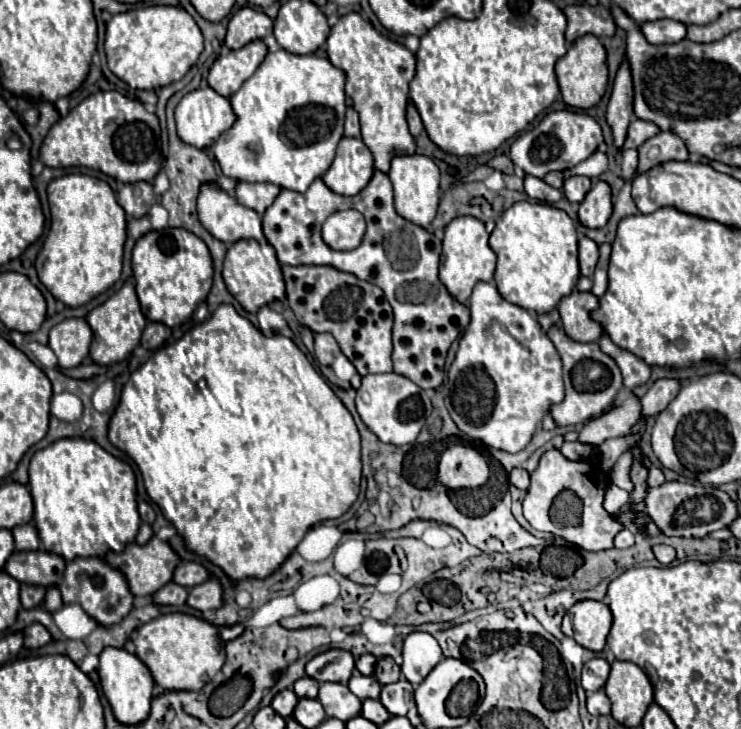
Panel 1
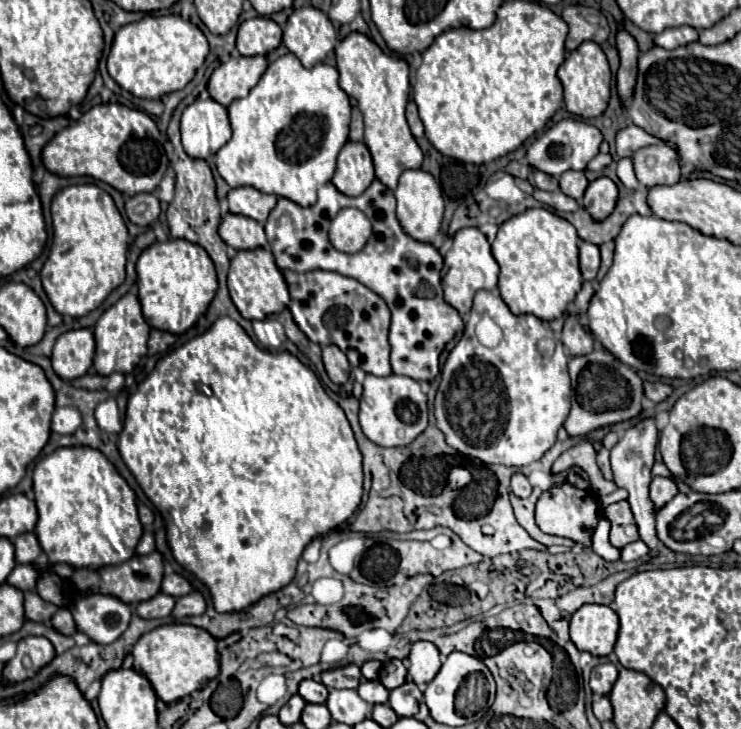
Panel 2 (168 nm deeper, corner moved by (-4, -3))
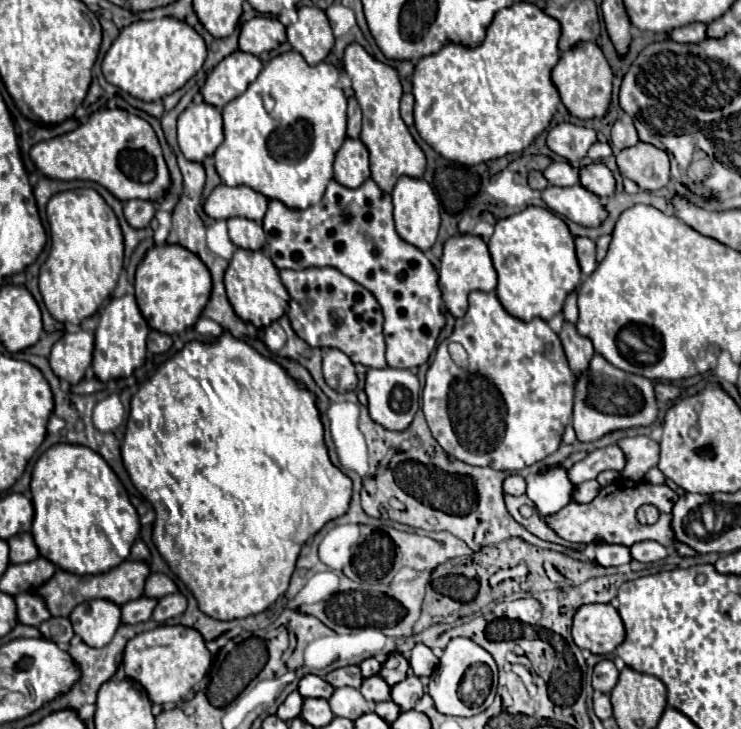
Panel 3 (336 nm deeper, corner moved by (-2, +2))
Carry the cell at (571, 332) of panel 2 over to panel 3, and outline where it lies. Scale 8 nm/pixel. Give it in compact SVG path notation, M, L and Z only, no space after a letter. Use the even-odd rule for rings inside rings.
M569 322L563 324L563 330L561 330L559 338L563 342L565 356L569 360L571 370L575 372L575 376L579 376L581 372L585 372L585 368L589 368L589 360L595 354L591 340L585 338L585 336L581 336L577 332L577 328L573 324L569 324Z

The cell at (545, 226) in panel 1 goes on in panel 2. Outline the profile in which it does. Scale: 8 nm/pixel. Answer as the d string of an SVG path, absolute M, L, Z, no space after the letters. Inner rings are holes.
M527 209L499 225L493 257L501 267L499 293L515 315L531 313L543 321L561 317L581 289L579 235L575 227L549 209Z

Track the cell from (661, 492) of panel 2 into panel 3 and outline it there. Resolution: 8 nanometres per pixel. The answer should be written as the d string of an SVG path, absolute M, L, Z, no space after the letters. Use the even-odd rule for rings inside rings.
M619 478L613 484L601 488L601 496L597 494L589 504L579 504L579 502L571 500L559 512L543 516L543 522L557 536L561 536L567 542L575 542L575 544L605 542L605 544L633 546L643 540L655 540L655 542L663 544L665 548L673 548L679 556L685 556L685 558L697 556L697 552L693 552L693 548L689 548L687 544L677 544L677 540L673 540L673 530L669 528L669 524L671 524L671 508L677 500L679 500L679 496L667 484L654 485L646 480L631 482L627 478ZM653 500L659 500L659 504L665 504L665 512L659 512L661 514L659 520L651 526L643 526L637 520L633 520L633 512L637 512L637 508L643 504L653 504ZM623 532L625 532L625 538L623 538Z

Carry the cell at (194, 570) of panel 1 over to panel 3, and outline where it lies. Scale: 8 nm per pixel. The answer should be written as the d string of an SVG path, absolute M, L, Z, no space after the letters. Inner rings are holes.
M149 574L147 576L143 596L157 600L157 598L163 598L163 596L173 594L173 592L177 592L177 586L169 576L165 576L165 574Z

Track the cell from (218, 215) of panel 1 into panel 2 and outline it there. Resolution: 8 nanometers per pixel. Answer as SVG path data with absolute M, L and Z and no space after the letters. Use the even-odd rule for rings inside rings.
M227 213L219 223L219 237L233 249L269 249L263 225L255 219Z

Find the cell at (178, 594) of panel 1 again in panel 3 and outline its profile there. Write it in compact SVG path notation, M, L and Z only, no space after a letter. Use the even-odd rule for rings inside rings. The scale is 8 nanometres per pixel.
M147 596L131 600L129 604L123 604L121 606L121 622L123 624L139 624L139 622L149 620L151 614L153 614L155 604L157 604L157 600L147 598Z

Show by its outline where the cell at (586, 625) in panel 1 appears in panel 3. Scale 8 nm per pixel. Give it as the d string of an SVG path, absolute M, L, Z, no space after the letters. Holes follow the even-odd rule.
M585 604L573 618L573 640L593 654L611 654L625 638L625 626L611 604Z

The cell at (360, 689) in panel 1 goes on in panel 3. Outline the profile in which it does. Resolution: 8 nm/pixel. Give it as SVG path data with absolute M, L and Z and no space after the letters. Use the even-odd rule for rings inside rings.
M379 674L363 680L363 684L361 684L359 690L365 696L365 700L369 700L369 702L391 700L391 688L389 688L389 684Z

